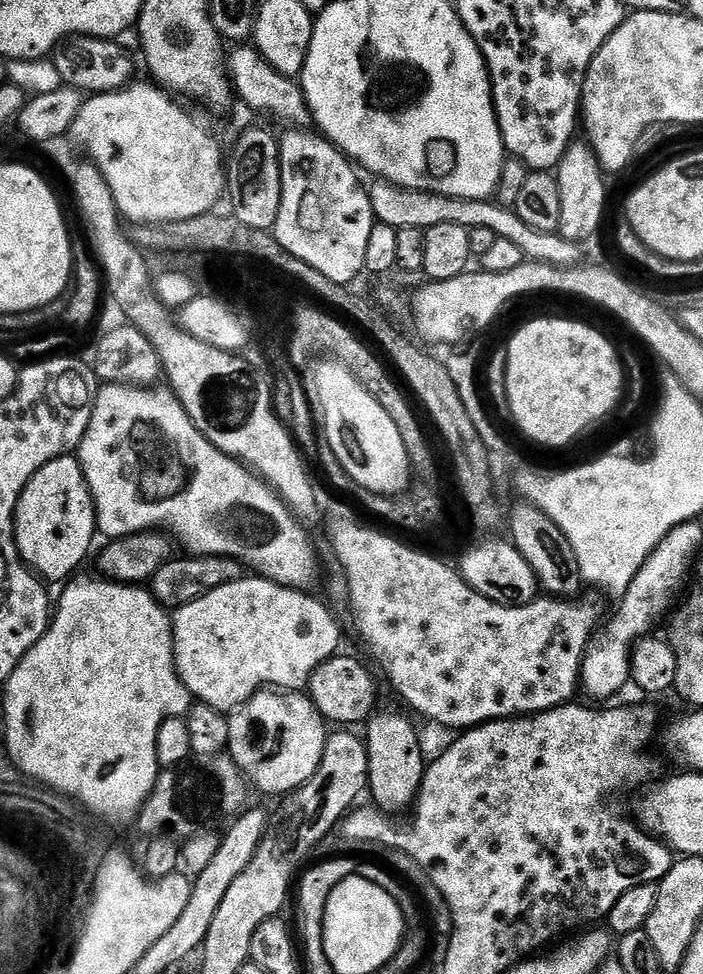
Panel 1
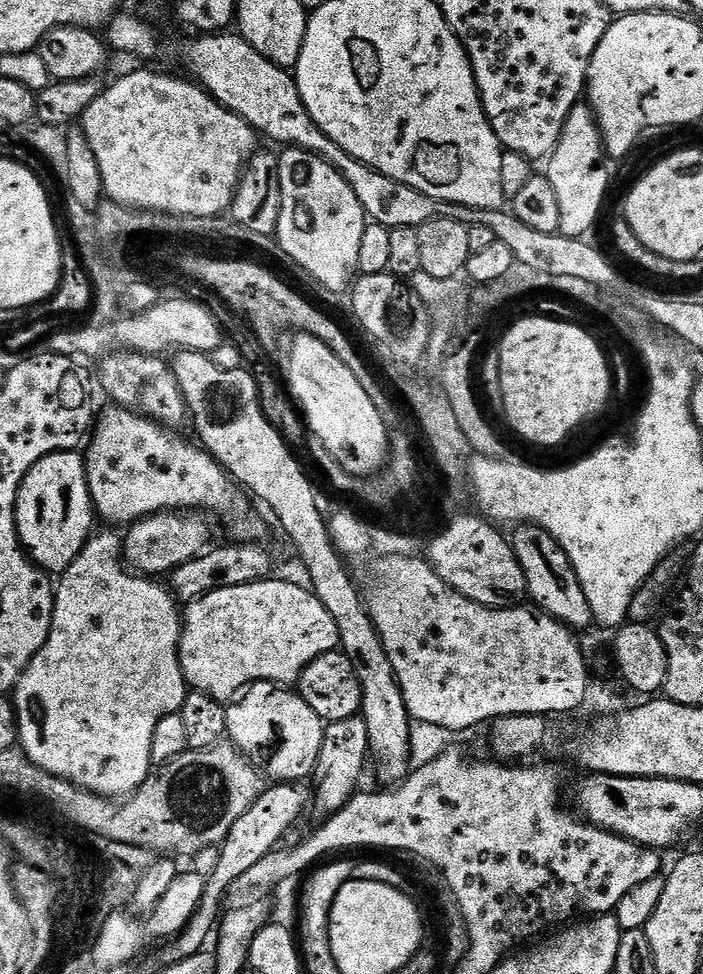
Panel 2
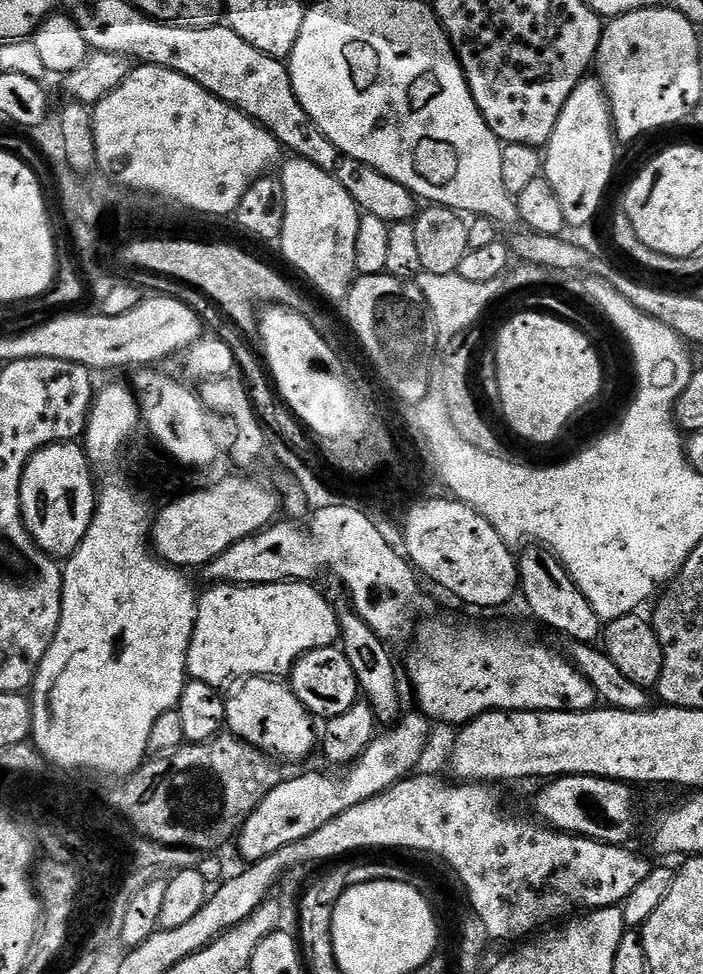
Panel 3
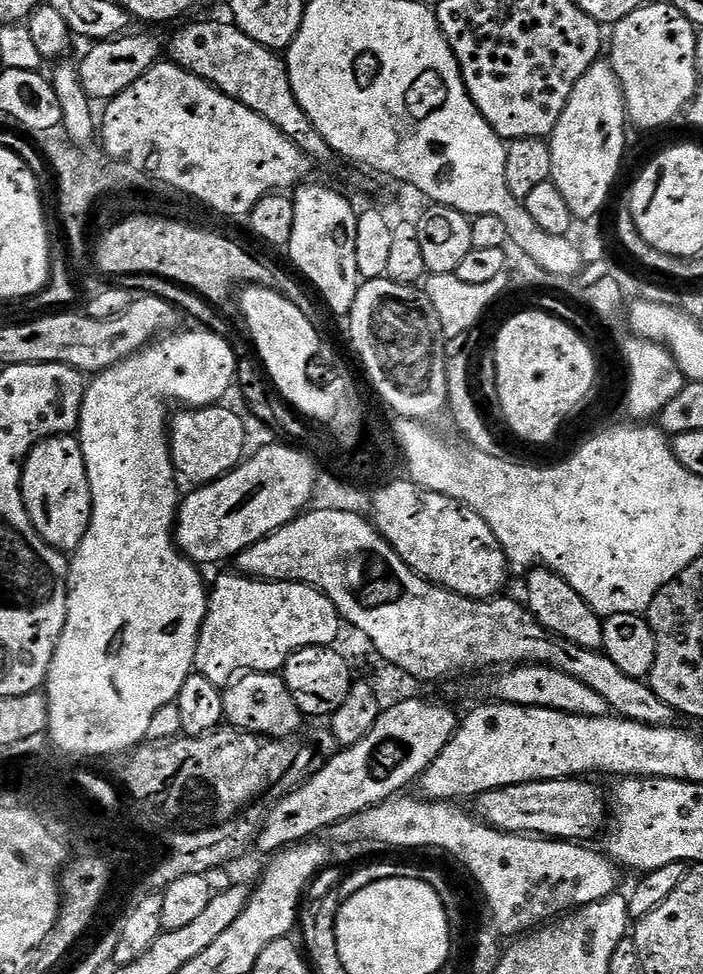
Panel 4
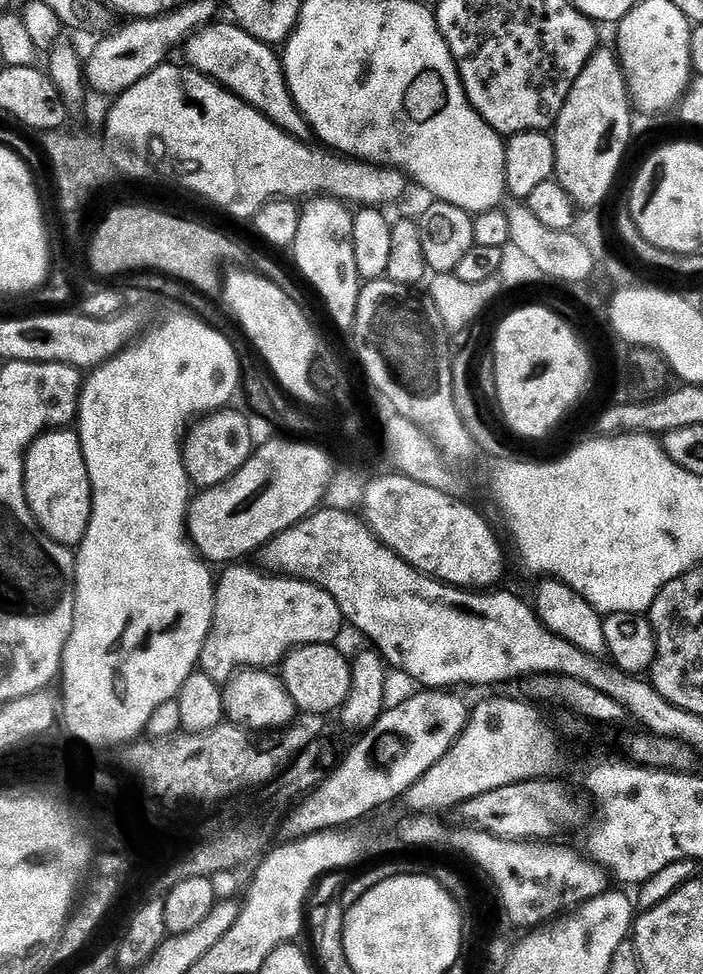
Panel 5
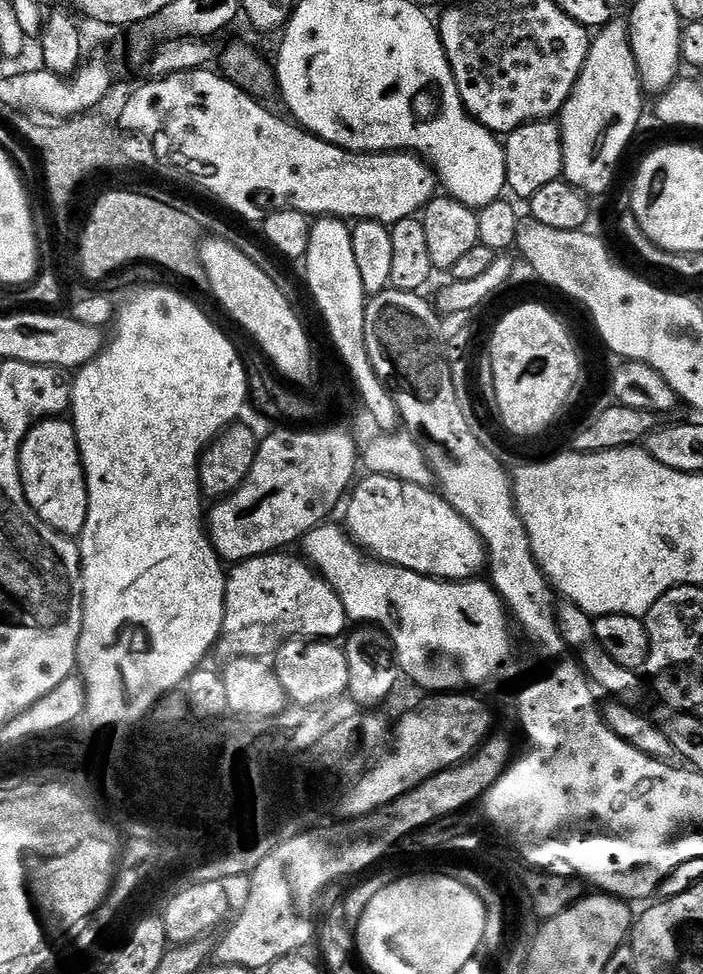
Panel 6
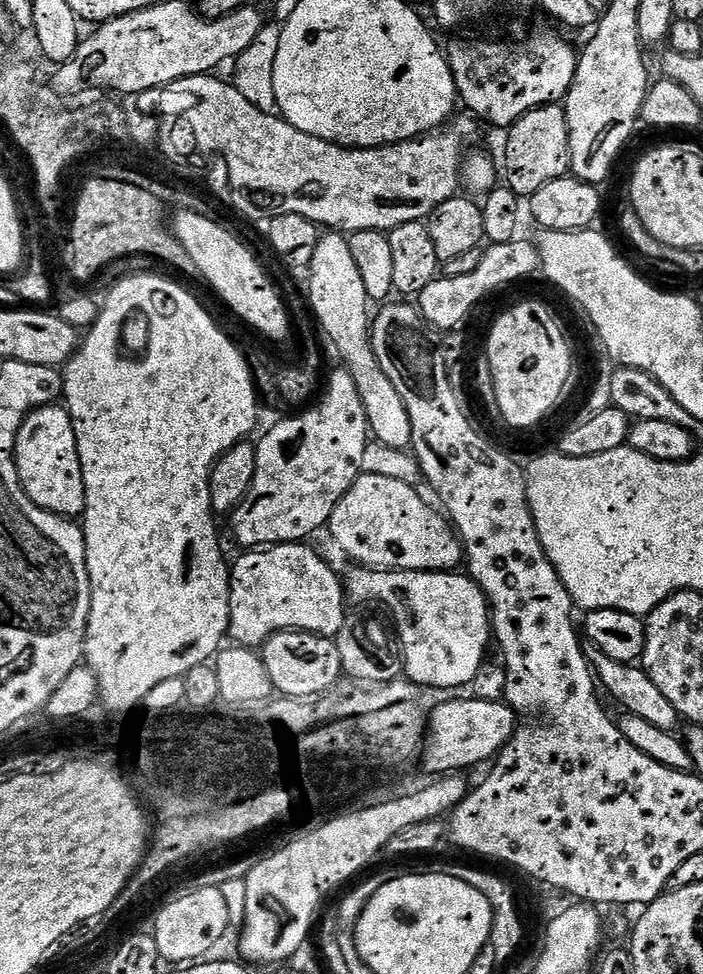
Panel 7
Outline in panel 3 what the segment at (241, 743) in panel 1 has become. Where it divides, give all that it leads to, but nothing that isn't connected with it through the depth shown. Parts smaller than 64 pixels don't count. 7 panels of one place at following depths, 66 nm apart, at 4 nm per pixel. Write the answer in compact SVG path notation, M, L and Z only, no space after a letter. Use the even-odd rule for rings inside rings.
M254 676L245 679L237 688L240 689L226 699L224 723L231 735L245 740L250 746L280 762L304 760L315 748L317 751L317 721L312 713L306 710L306 706L298 702L291 687L283 679Z

